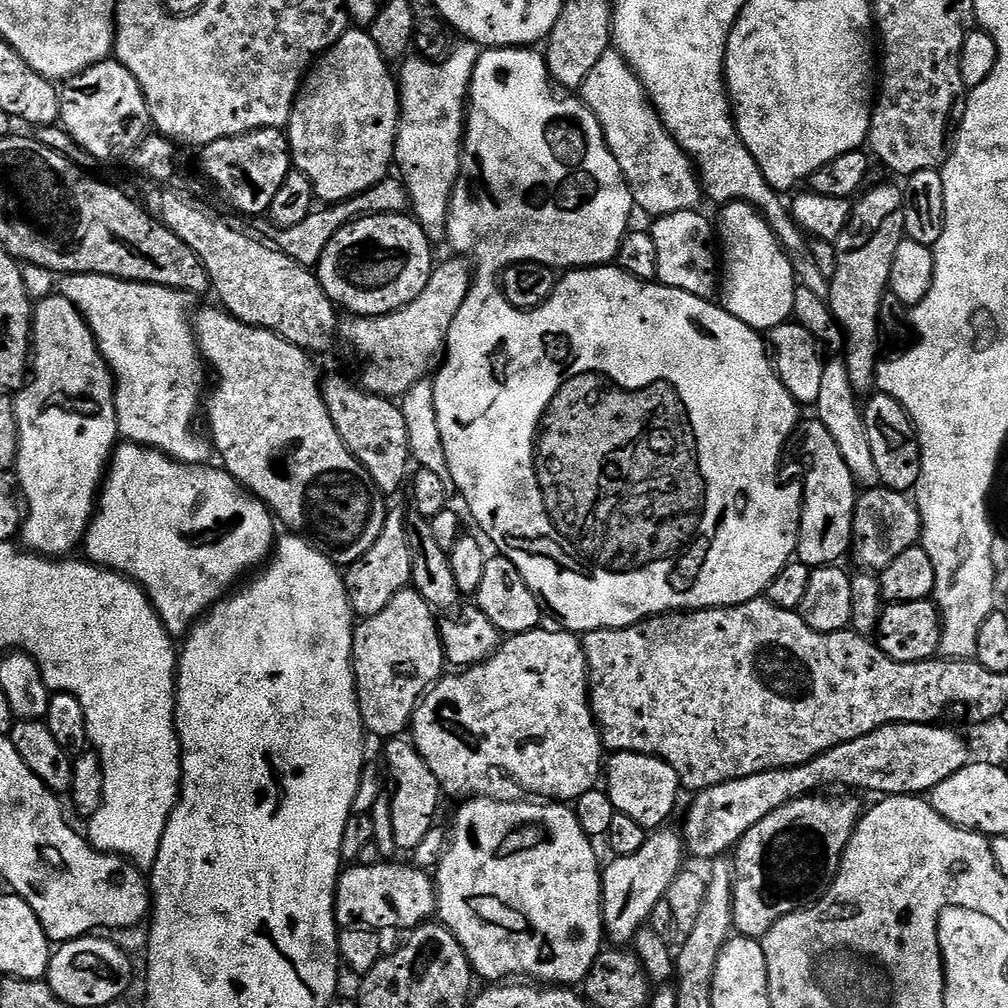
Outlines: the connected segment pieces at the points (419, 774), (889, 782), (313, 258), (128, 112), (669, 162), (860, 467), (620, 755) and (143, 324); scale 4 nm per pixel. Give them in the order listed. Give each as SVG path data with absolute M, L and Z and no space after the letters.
M392 738L387 741L388 744L384 748L384 760L388 763L388 772L386 768L386 776L392 779L392 791L390 797L392 800L392 818L394 830L394 842L397 849L411 850L418 846L418 842L422 842L422 838L426 838L426 834L430 834L430 830L437 823L436 807L442 801L442 793L440 791L440 783L434 778L434 774L430 770L430 766L426 766L426 762L422 758L422 754L418 754L415 744L408 738Z
M884 724L878 730L866 734L862 738L854 738L850 742L842 742L825 752L819 752L810 762L799 764L793 768L775 768L769 772L755 772L750 778L738 778L730 782L722 782L718 786L704 788L691 798L692 805L684 816L684 830L682 829L683 847L693 852L700 860L711 862L725 854L731 853L739 844L740 839L766 814L786 806L790 802L800 800L809 794L819 793L821 790L832 790L835 784L841 784L841 789L869 788L872 792L885 792L888 796L908 796L911 792L931 793L938 782L946 782L950 774L958 774L970 762L970 744L952 728L940 728L935 724Z
M387 176L380 180L370 190L356 195L354 199L343 200L338 204L325 205L315 209L310 215L292 227L275 229L273 247L293 258L304 268L317 267L320 263L323 250L329 245L330 239L342 228L342 226L352 223L366 215L380 215L382 213L394 213L401 215L409 209L408 192L404 182L399 177Z
M109 58L90 66L84 72L76 76L70 76L63 81L60 93L60 119L59 127L74 138L76 145L82 151L87 152L93 161L95 160L116 160L127 157L140 147L146 133L150 128L148 118L148 107L146 98L130 70L115 58Z
M610 50L602 54L602 59L594 65L594 70L590 70L590 78L584 80L582 99L584 105L598 118L608 148L621 167L629 190L633 194L635 207L639 211L649 212L652 218L659 218L675 212L691 212L699 205L696 203L702 200L702 185L691 158L678 146L676 139L664 129L660 115L656 113L656 109L648 100L648 95L644 93L642 82L634 74L632 67L624 61L620 52Z
M829 359L823 368L821 393L818 394L818 402L814 405L816 418L833 435L834 442L837 443L842 453L842 458L845 459L846 466L849 467L850 474L854 478L857 487L879 487L881 483L878 478L878 468L874 463L873 454L871 453L870 436L866 431L860 402L857 402L857 400L859 400L858 393L853 389L849 371L846 370L843 359Z
M614 752L606 760L606 791L610 802L617 812L634 818L638 826L649 830L663 829L672 811L676 808L676 799L682 793L682 785L674 766L657 756L647 756L637 752Z
M93 272L65 275L59 281L58 292L84 315L104 361L112 370L116 381L116 426L119 435L125 441L156 448L180 464L209 463L209 441L191 432L196 411L202 408L200 392L196 388L184 388L184 380L198 379L202 369L202 357L190 323L190 312L188 316L193 297L183 290L164 288L161 284L140 284L136 280L119 280Z

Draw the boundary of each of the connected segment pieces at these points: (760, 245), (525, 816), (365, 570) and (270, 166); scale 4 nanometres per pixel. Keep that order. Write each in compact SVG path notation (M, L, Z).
M741 200L719 209L718 244L722 249L722 279L719 303L734 318L757 330L771 330L792 316L798 279L789 253L772 232L766 218Z
M476 794L465 799L463 801L465 804L457 810L456 817L452 820L452 832L450 828L450 839L447 841L444 855L440 857L440 863L434 869L439 923L451 930L454 938L458 938L462 950L466 950L466 958L472 963L473 973L479 979L481 976L482 979L488 980L484 982L504 982L509 978L531 978L533 981L543 982L548 986L579 985L586 978L590 966L594 966L598 954L606 944L601 904L602 864L596 861L596 852L592 849L593 837L585 834L575 811L567 803L537 802L532 798L524 798L528 800L491 800L488 796L480 795Z
M389 507L388 517L382 526L382 534L378 534L378 542L374 542L374 546L370 546L370 550L366 550L362 558L347 565L343 577L353 613L360 618L378 614L378 610L384 609L386 602L390 602L394 594L411 585L410 542L405 509Z
M263 128L234 138L210 142L199 149L204 172L216 183L216 188L248 216L264 216L274 202L274 194L282 188L289 172L293 171L292 150L287 135L279 128Z

